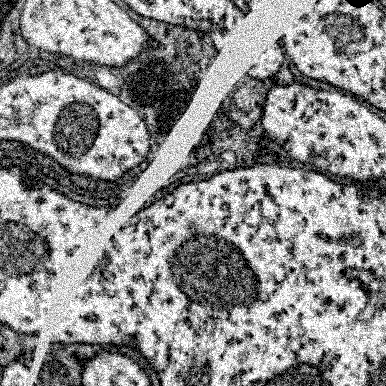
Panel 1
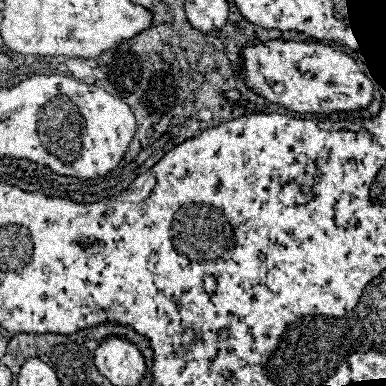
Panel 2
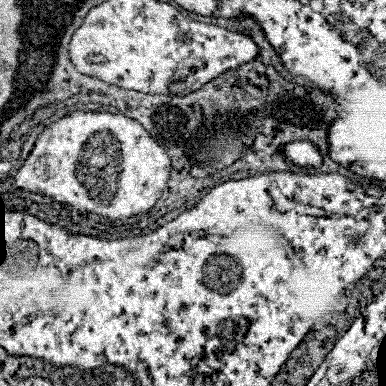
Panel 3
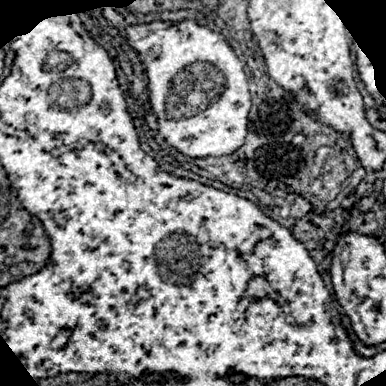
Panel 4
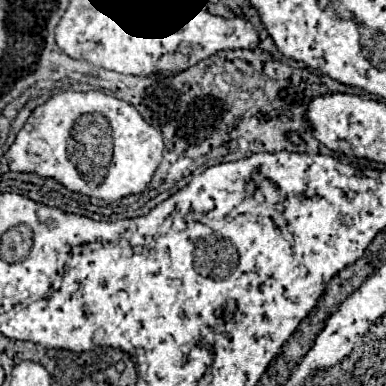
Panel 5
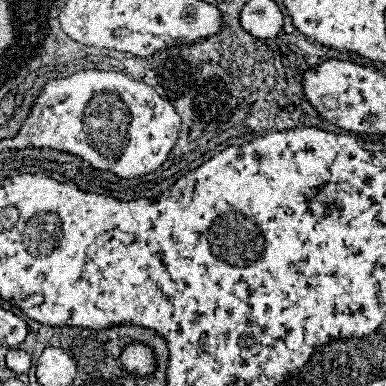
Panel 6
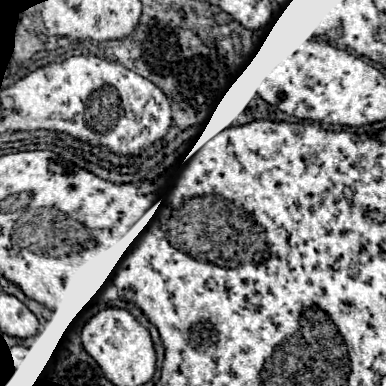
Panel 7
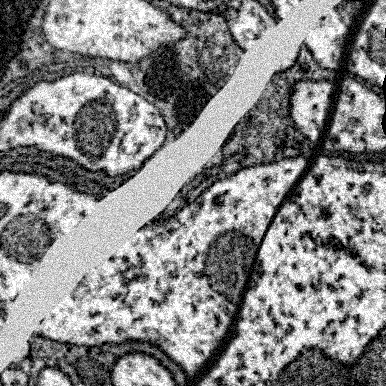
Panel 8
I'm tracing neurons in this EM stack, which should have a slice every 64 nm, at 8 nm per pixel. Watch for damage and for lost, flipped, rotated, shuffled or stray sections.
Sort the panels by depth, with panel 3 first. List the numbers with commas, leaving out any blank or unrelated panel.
3, 5, 4, 6, 2, 8, 1, 7

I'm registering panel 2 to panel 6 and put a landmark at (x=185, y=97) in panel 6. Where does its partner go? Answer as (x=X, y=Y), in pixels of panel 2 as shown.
(x=135, y=97)

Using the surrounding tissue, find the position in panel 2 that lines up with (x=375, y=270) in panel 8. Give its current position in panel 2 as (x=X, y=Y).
(x=360, y=222)

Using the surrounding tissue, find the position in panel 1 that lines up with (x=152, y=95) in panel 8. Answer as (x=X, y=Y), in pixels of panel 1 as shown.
(x=135, y=105)

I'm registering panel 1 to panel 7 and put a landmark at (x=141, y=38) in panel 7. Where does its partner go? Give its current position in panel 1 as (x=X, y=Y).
(x=132, y=66)

